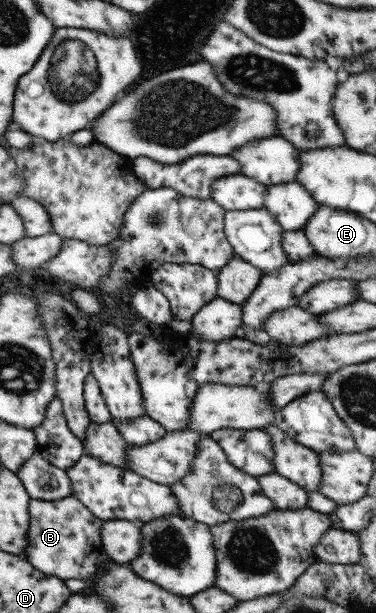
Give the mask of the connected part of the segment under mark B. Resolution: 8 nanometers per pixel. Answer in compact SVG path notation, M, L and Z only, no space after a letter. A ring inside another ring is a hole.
M66 496L62 499L39 500L30 498L27 505L28 533L26 533L26 546L23 549L23 555L20 555L32 567L35 567L40 573L52 575L58 579L81 579L88 583L94 579L103 570L105 561L110 560L104 553L100 544L100 527L102 520L92 515L82 503L74 496Z

